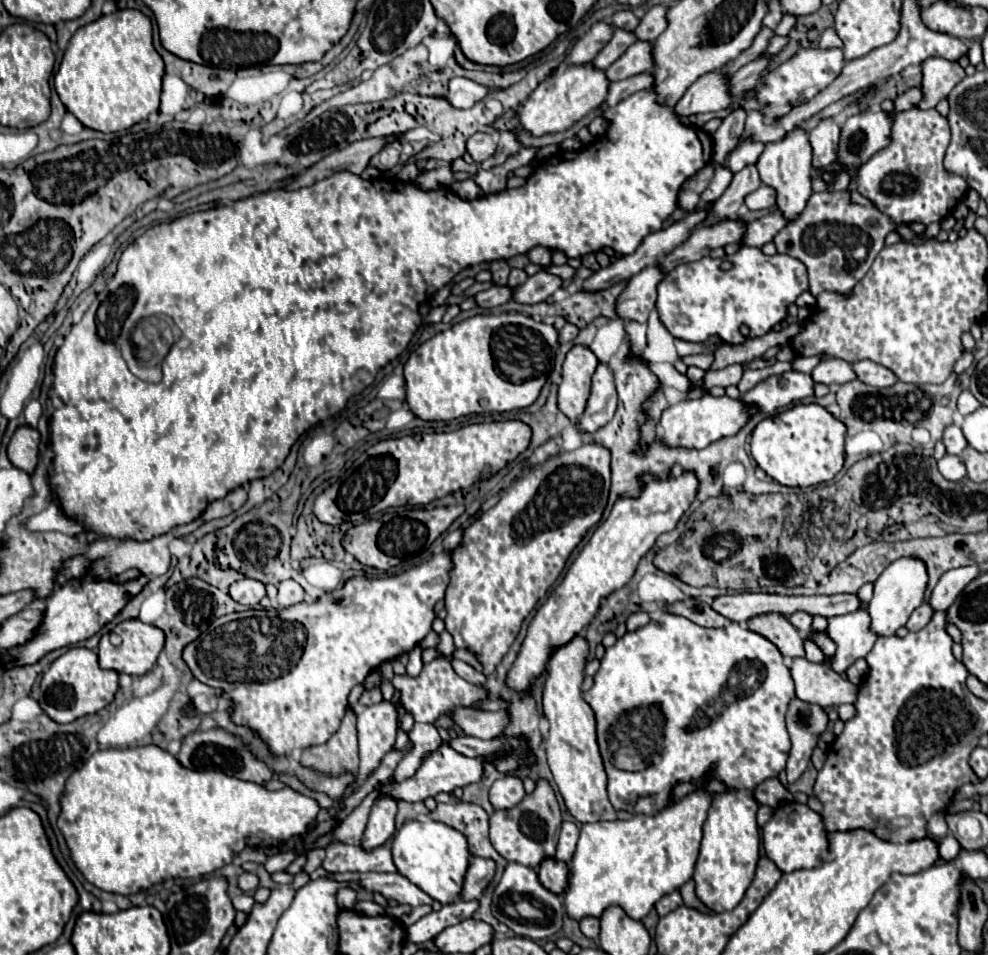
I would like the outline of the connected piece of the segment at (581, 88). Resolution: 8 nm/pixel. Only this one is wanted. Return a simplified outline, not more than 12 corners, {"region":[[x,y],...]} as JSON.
{"region":[[562,64],[522,102],[532,136],[564,132],[604,102],[602,70]]}

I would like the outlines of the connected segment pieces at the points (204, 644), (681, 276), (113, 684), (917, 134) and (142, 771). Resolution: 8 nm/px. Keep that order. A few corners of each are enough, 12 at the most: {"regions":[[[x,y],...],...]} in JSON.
{"regions":[[[450,552],[216,618],[192,676],[274,756],[432,630]],[[740,246],[676,266],[656,310],[680,340],[742,344],[786,318],[800,260]],[[70,648],[40,682],[40,708],[60,724],[114,700],[118,672]],[[896,114],[856,174],[896,224],[940,222],[964,178],[944,170],[948,120]],[[156,744],[60,796],[82,876],[136,894],[306,832],[320,806]]]}

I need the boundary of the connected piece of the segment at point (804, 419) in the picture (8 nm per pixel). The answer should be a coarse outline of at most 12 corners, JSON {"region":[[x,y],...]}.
{"region":[[818,404],[768,416],[750,454],[808,488],[844,464],[846,426]]}

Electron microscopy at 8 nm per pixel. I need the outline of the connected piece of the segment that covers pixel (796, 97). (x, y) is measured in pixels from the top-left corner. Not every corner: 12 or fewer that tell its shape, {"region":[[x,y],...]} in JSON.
{"region":[[800,48],[754,100],[764,122],[812,100],[840,74],[838,48]]}

